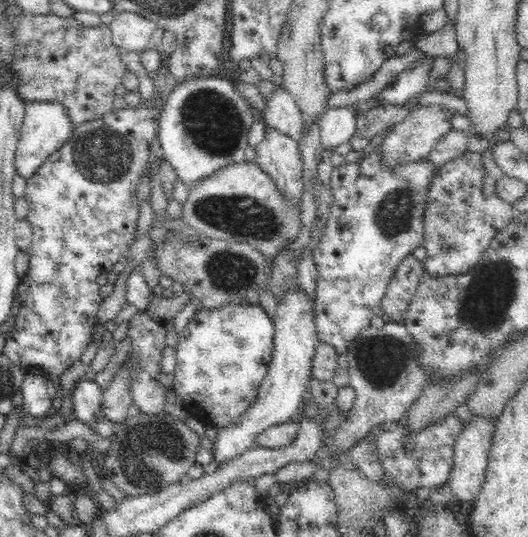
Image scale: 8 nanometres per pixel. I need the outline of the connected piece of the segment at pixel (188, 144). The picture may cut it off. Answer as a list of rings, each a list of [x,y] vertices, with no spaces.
[[[231,73],[193,76],[170,86],[160,110],[158,136],[166,158],[187,187],[223,166],[242,163],[248,147],[248,132],[255,118],[247,100],[236,91]]]

